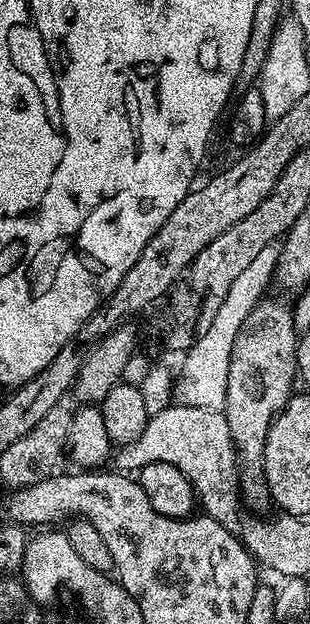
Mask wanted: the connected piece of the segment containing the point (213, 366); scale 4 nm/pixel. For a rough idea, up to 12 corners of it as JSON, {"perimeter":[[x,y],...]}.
{"perimeter":[[274,244],[237,275],[174,374],[178,404],[221,411],[227,368],[275,276]]}

